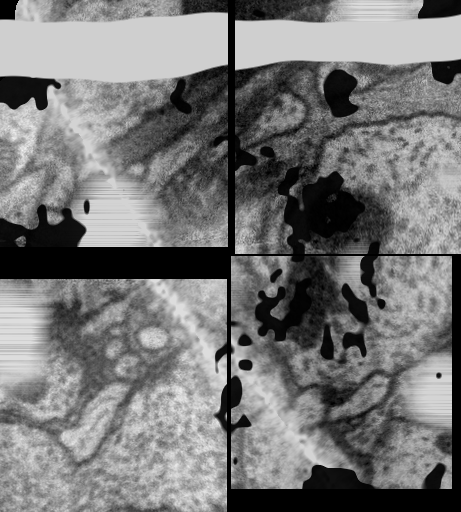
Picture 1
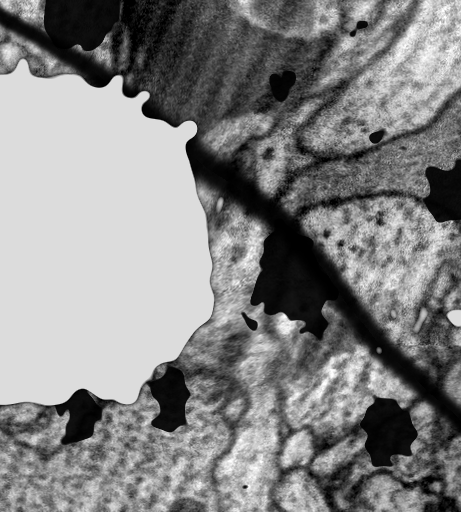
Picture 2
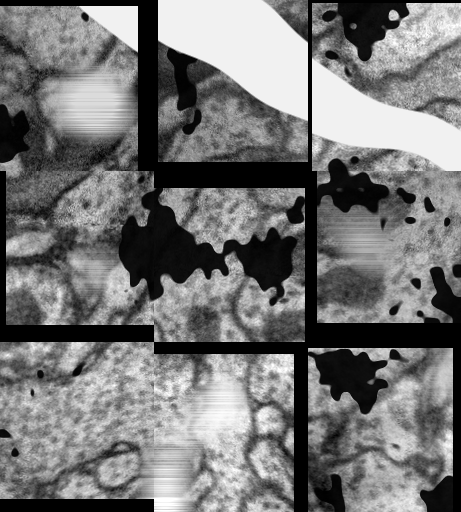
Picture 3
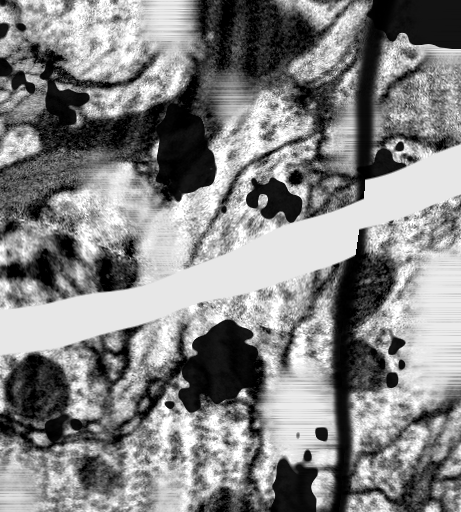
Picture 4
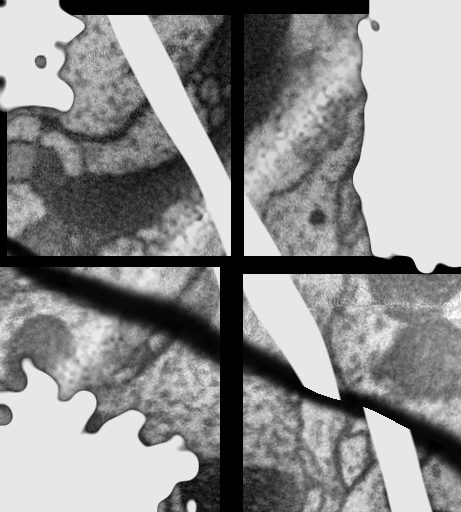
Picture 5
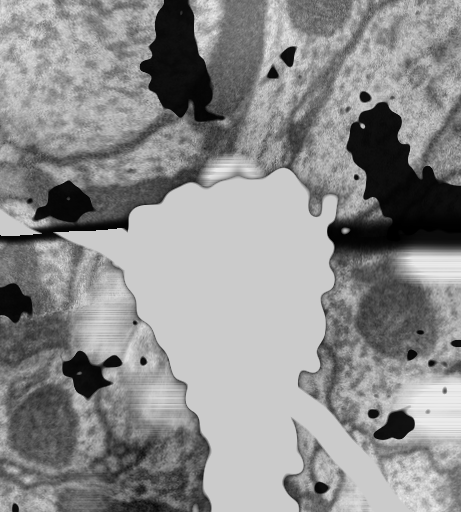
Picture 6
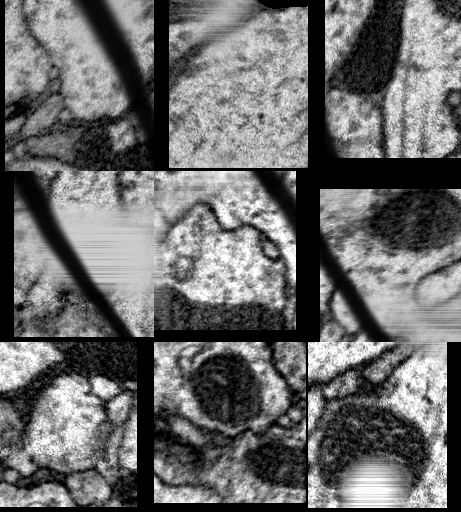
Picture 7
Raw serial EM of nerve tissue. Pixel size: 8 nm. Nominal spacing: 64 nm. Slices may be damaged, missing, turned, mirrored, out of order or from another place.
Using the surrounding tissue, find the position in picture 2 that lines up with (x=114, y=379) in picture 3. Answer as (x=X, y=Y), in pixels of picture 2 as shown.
(x=119, y=440)

